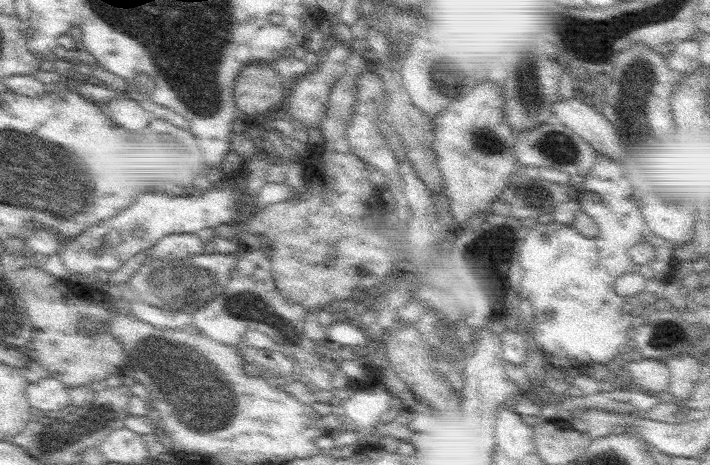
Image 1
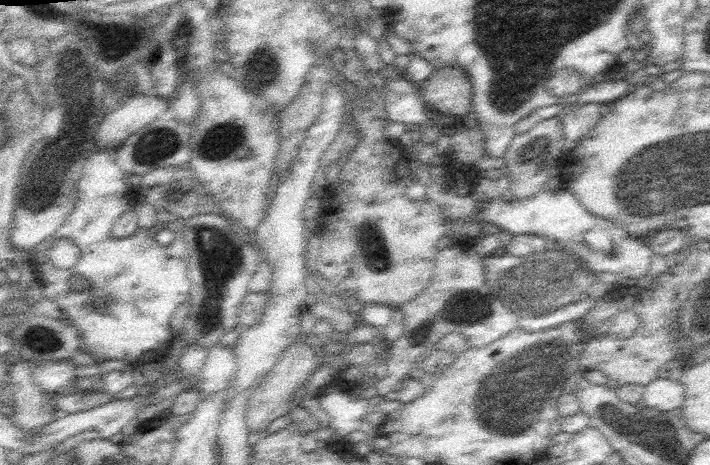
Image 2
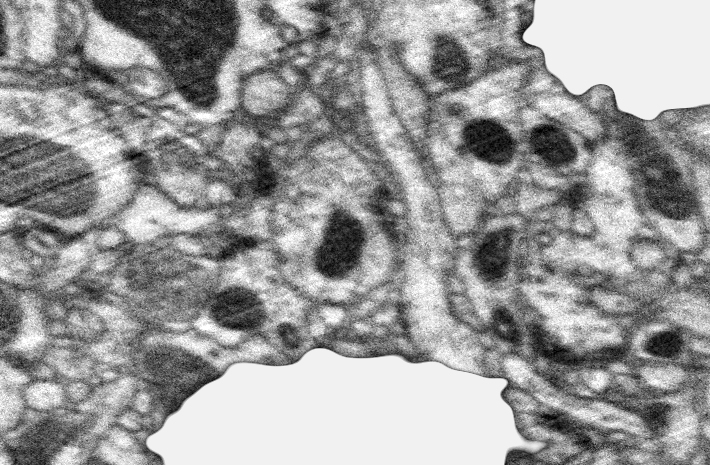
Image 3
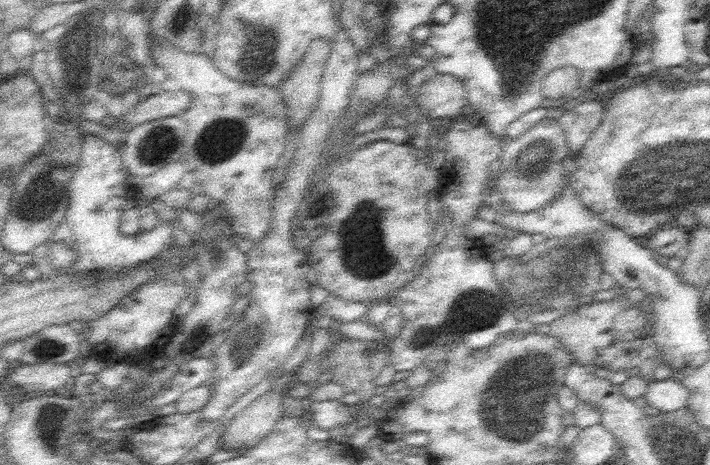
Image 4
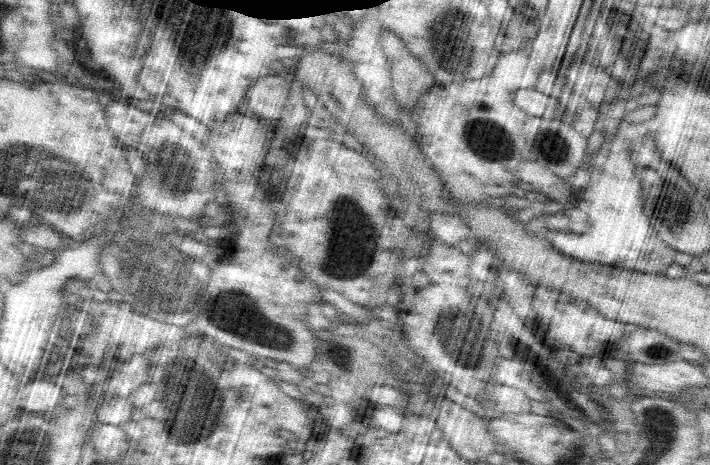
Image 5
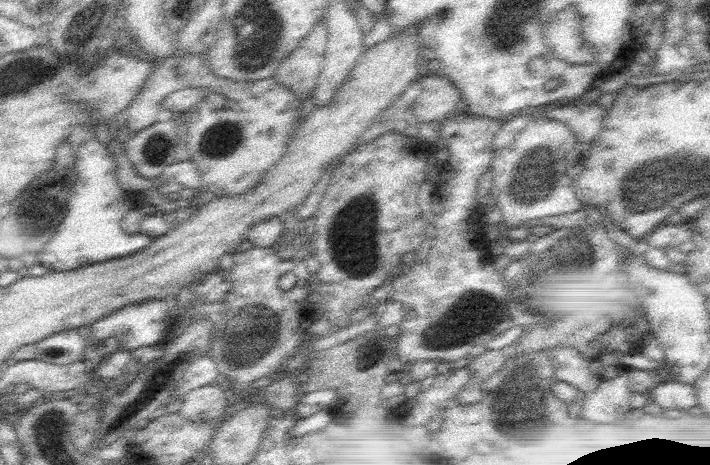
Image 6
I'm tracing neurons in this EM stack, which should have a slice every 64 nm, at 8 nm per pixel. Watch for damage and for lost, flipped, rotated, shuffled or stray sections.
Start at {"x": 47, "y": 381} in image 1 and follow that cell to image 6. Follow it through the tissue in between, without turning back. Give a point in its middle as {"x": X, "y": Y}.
{"x": 673, "y": 396}

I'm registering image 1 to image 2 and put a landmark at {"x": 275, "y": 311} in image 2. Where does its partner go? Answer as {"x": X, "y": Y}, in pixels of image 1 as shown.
{"x": 434, "y": 311}

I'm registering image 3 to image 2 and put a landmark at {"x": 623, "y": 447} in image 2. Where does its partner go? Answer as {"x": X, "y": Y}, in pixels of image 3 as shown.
{"x": 86, "y": 447}

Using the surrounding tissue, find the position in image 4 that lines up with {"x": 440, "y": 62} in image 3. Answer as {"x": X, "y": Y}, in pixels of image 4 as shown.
{"x": 269, "y": 62}

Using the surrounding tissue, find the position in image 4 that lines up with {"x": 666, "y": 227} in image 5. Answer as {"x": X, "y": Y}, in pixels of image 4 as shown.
{"x": 43, "y": 227}

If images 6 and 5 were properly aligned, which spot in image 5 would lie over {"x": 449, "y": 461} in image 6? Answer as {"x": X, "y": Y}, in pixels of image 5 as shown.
{"x": 260, "y": 461}

